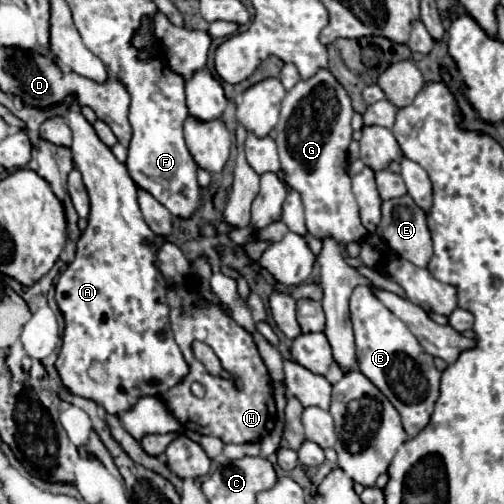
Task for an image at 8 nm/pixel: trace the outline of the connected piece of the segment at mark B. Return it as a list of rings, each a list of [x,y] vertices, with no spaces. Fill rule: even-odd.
[[[359,285],[353,289],[349,297],[349,313],[355,333],[359,371],[399,411],[407,435],[417,437],[427,425],[439,397],[441,373],[435,369],[433,357],[419,345],[417,337],[407,329],[407,325],[373,295],[369,287]]]

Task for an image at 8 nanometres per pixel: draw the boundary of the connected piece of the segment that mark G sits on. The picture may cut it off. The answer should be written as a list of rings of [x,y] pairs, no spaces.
[[[321,69],[307,81],[299,81],[281,103],[275,143],[283,179],[301,195],[307,231],[317,239],[329,235],[345,243],[363,243],[367,237],[367,229],[363,229],[359,221],[359,207],[347,175],[347,147],[353,133],[351,117],[351,99],[327,69]]]

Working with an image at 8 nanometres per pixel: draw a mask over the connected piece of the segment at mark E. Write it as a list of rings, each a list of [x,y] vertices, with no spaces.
[[[409,195],[383,201],[381,211],[383,211],[383,219],[381,219],[379,227],[377,227],[377,233],[387,241],[387,245],[399,257],[411,261],[417,267],[425,267],[427,261],[431,259],[431,253],[433,253],[433,249],[431,249],[431,235],[429,235],[429,229],[427,229],[425,213],[415,205],[415,201],[411,201]]]

